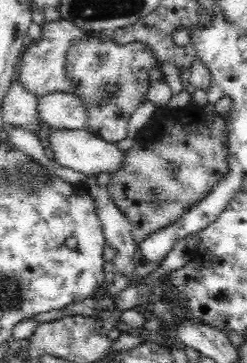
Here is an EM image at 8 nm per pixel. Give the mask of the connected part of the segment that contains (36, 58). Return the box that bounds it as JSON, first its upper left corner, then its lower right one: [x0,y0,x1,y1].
[16,18,88,98]

